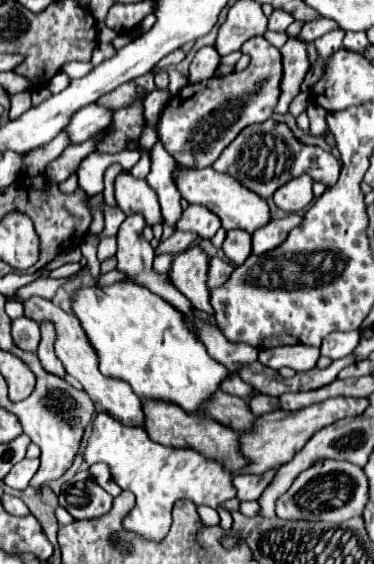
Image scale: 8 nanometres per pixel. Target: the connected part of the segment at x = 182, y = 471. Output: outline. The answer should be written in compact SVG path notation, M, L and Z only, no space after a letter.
M96 414L92 434L88 438L84 460L92 466L104 462L122 490L136 494L136 506L124 520L124 528L138 532L148 540L162 540L168 532L168 514L176 500L194 500L198 506L206 504L218 508L222 502L236 498L232 476L220 464L204 460L200 452L188 448L166 448L148 438L144 428L126 428L110 414Z

